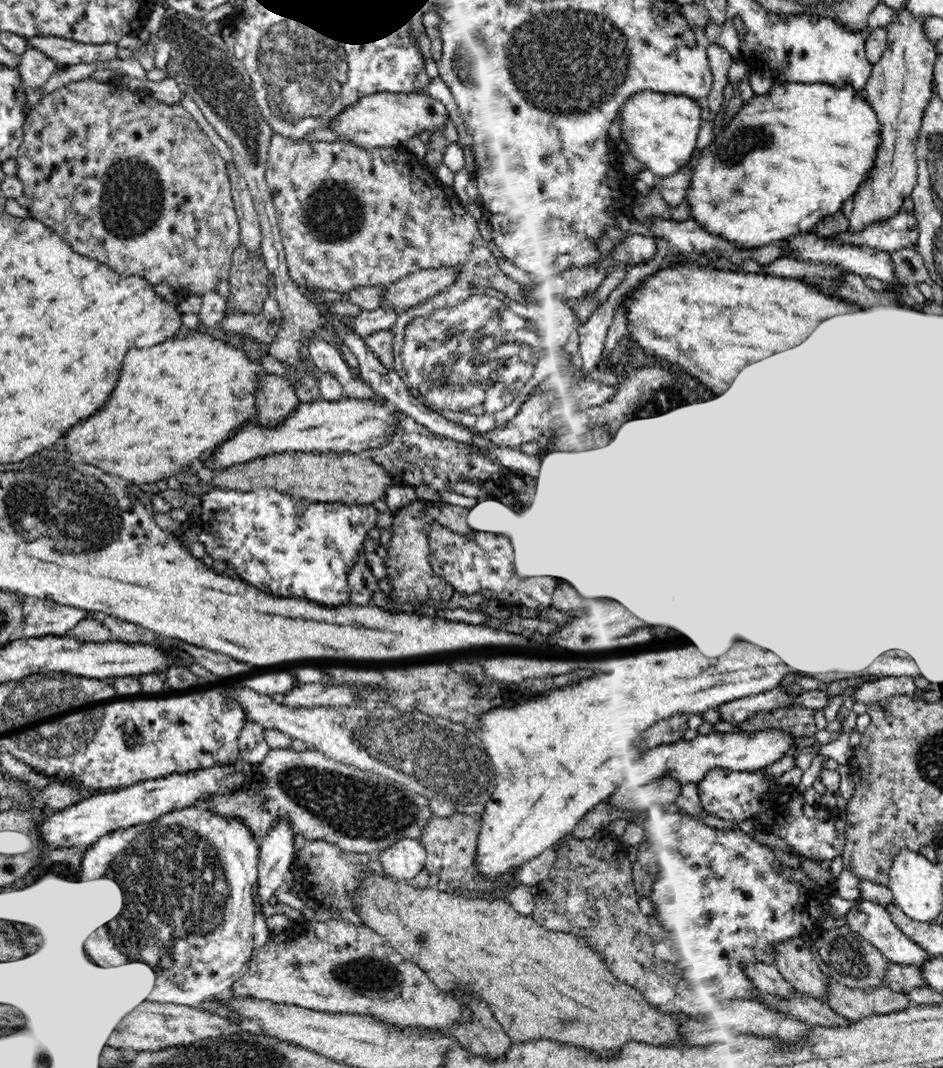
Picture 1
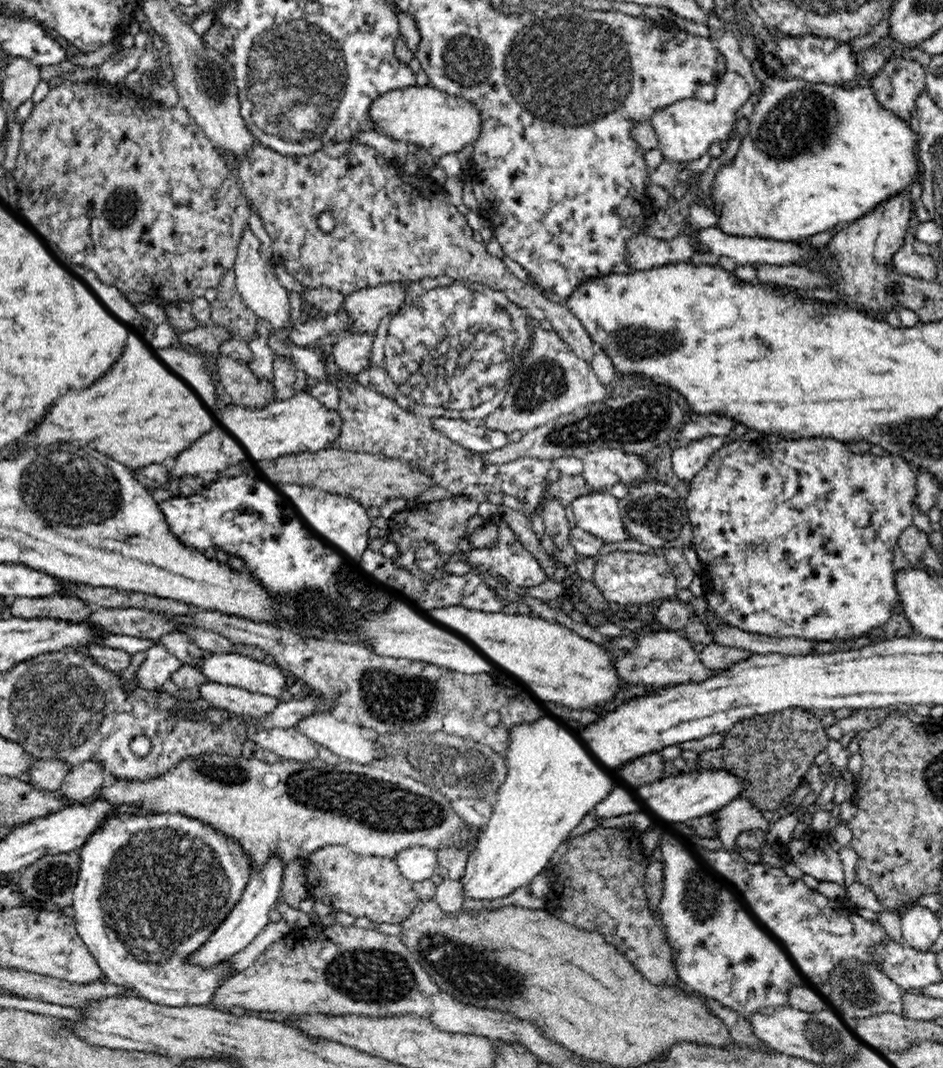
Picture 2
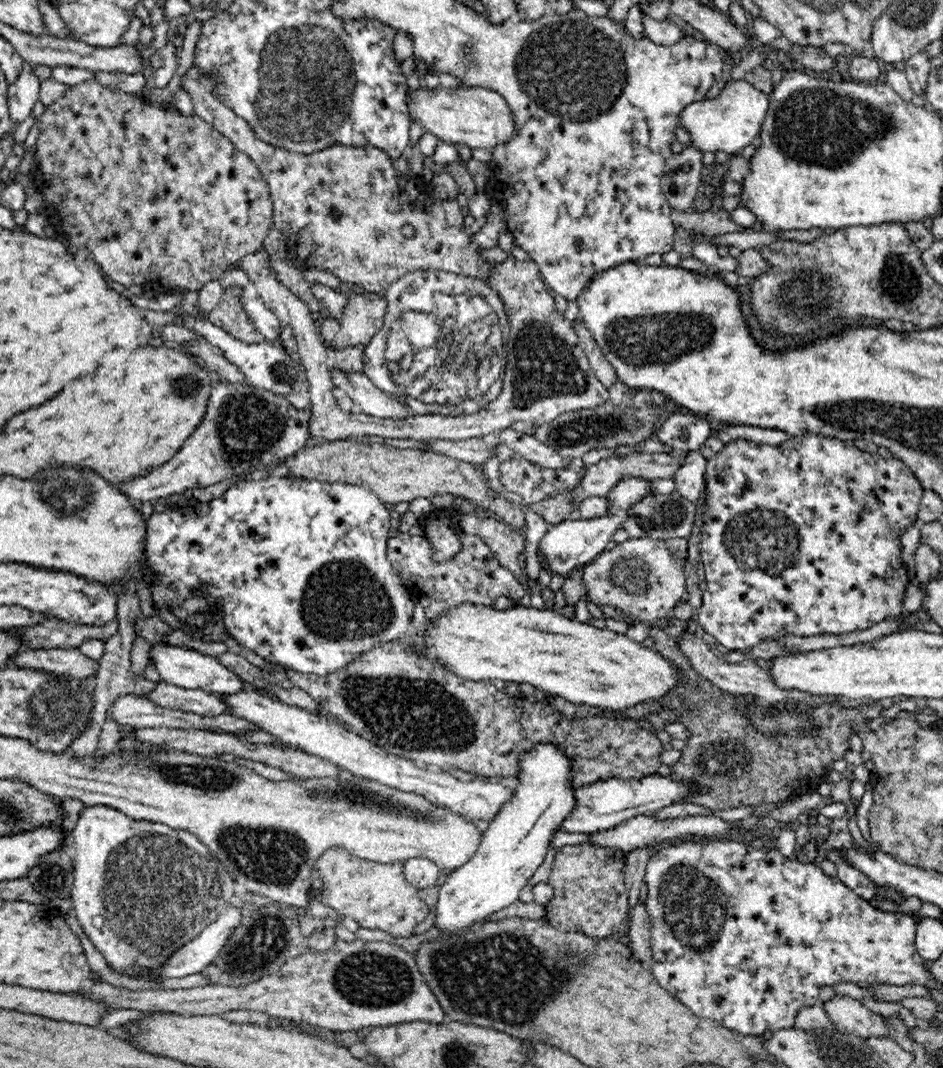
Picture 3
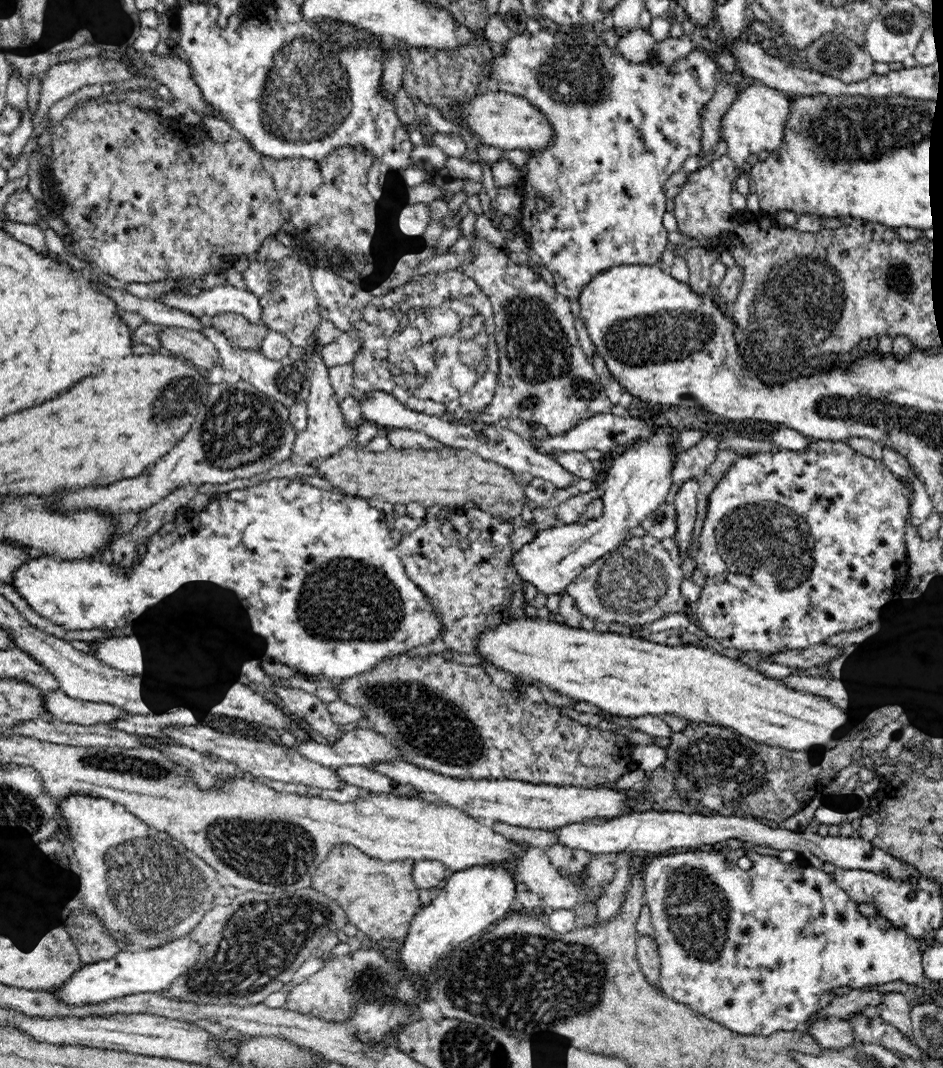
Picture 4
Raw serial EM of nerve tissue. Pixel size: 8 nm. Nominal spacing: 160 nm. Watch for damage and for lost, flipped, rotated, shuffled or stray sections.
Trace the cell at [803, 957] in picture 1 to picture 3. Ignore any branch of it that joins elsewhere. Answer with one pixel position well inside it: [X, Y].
[849, 1016]

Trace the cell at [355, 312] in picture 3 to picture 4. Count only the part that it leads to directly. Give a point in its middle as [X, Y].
[342, 351]

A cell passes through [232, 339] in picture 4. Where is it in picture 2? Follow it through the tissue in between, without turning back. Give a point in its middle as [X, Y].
[230, 312]

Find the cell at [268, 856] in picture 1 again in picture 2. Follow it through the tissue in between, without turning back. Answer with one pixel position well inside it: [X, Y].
[251, 915]

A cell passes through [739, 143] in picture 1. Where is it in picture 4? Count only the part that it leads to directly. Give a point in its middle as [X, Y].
[908, 163]

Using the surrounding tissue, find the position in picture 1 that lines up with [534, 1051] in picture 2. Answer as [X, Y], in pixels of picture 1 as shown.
[527, 1058]

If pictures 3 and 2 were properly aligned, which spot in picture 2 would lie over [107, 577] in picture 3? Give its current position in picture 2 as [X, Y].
[114, 569]

